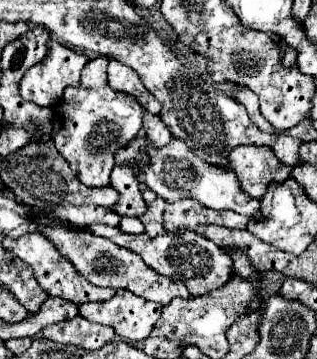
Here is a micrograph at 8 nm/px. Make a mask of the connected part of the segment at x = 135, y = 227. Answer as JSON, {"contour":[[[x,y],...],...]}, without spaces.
{"contour":[[[121,217],[119,229],[125,233],[143,233],[143,223],[137,217]]]}

